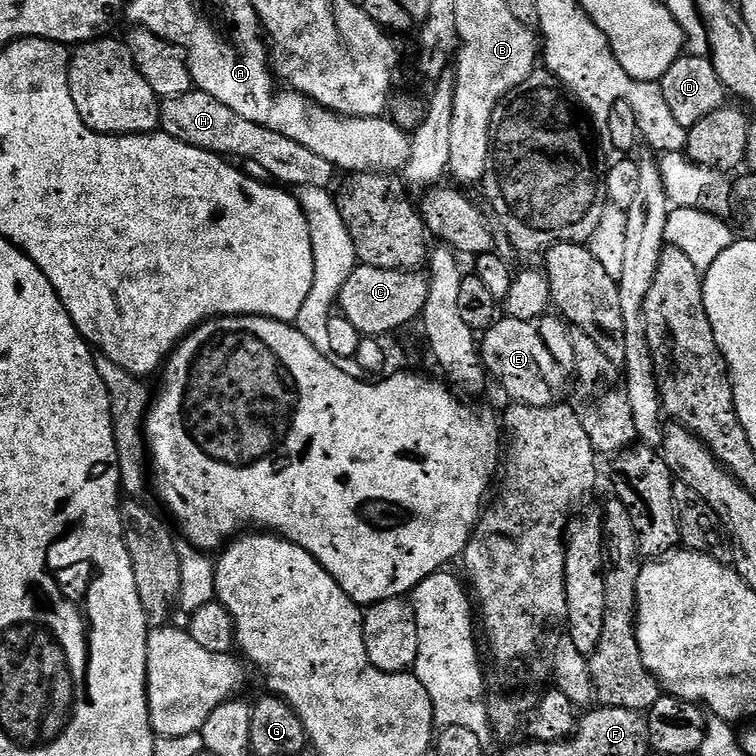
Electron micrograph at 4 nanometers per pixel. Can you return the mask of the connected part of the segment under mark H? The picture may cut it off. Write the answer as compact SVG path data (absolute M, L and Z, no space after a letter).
M199 90L163 101L162 128L169 136L178 138L195 148L217 152L225 158L241 156L240 160L244 162L256 160L269 171L273 181L292 190L306 186L331 189L338 175L335 165L321 155L314 154L314 150L302 146L302 142L294 142L294 138L286 138L266 126L258 126L258 122L250 122L250 118L242 118L242 114L234 114L230 106L218 102L218 98L210 98L210 94Z

